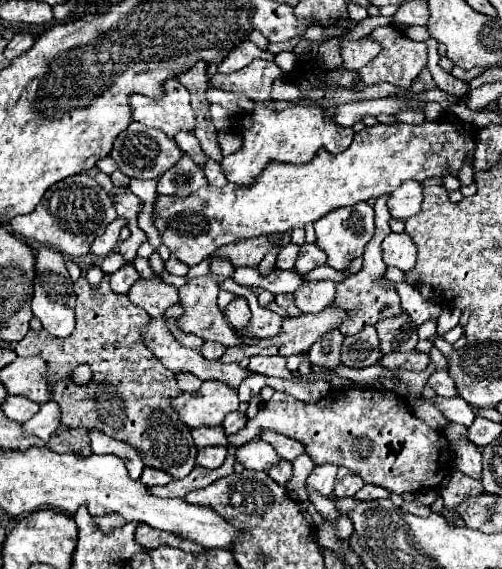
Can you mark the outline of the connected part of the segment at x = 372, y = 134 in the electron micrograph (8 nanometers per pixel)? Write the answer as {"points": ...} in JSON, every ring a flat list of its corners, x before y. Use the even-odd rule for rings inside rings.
{"points":[[450,111,434,121,426,119,422,125,404,125,400,121,392,125,378,123,356,133,352,145,338,155,320,149,306,165,270,163,250,189,238,189,238,185,230,183,222,189,206,185,206,189,200,189,186,201,158,195,158,221,154,225,162,233,162,243,182,263,192,267,212,257,222,245,304,227,332,209,390,195,404,181,420,183,428,177,444,177,448,173,458,177,464,157,474,161,476,135,478,129,474,125,466,125]]}

